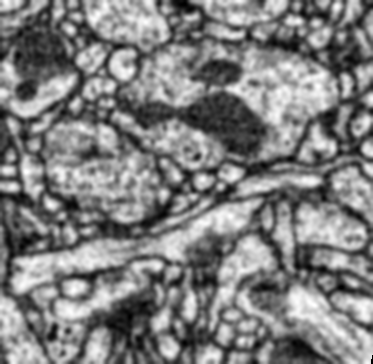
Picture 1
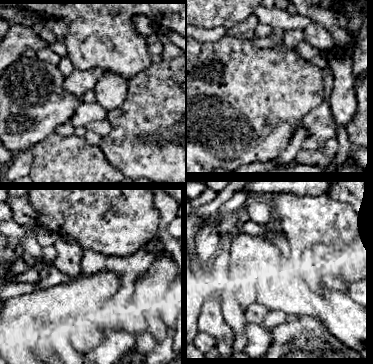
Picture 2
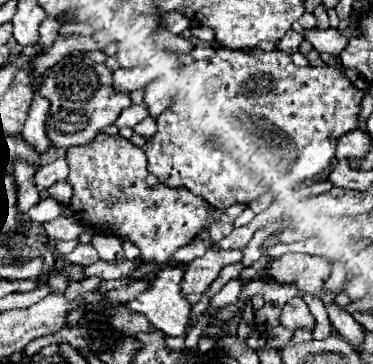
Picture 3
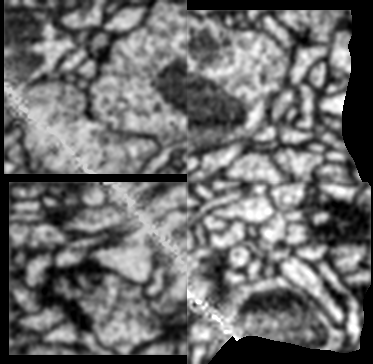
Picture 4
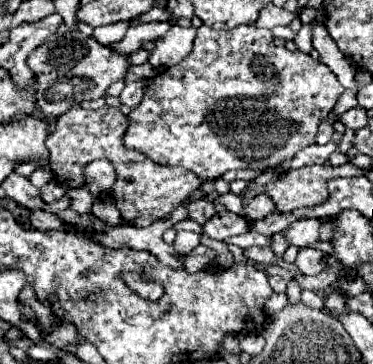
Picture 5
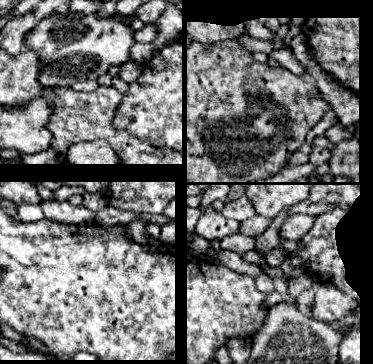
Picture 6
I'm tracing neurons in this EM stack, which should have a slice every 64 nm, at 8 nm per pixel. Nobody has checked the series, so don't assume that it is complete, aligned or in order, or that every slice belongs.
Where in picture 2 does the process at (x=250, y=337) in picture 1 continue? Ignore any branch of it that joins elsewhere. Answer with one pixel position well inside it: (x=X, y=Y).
(x=258, y=340)

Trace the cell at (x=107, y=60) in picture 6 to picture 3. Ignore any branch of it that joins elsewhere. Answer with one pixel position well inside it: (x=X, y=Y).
(x=82, y=100)

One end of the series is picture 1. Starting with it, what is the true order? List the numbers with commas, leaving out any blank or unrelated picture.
1, 2, 3, 4, 5, 6

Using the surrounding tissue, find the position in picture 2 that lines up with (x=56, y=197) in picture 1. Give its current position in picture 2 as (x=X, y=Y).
(x=50, y=232)

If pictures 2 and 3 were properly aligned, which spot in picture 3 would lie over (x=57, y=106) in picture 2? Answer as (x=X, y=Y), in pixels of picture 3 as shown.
(x=100, y=109)

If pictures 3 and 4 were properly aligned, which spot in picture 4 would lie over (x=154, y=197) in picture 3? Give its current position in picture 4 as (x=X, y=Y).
(x=98, y=144)

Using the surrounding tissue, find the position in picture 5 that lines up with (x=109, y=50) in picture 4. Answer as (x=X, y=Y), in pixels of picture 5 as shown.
(x=151, y=81)

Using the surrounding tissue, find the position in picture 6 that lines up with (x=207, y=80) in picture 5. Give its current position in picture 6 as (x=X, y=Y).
(x=192, y=97)

